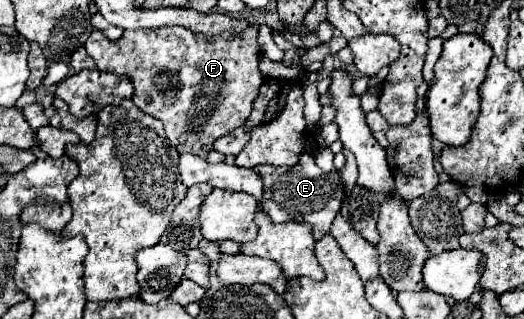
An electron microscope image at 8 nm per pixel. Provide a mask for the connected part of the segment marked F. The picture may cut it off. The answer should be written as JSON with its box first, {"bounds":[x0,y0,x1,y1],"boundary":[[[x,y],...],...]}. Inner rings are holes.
{"bounds":[86,24,264,158],"boundary":[[[250,24],[246,38],[214,44],[180,26],[124,30],[120,40],[114,42],[92,30],[86,50],[98,70],[126,76],[134,84],[134,104],[146,114],[160,118],[170,144],[180,154],[188,152],[206,158],[220,136],[246,124],[264,82],[264,76],[258,72],[260,48],[256,28],[258,24]]]}

